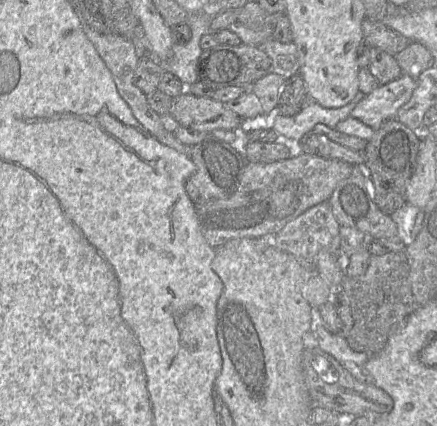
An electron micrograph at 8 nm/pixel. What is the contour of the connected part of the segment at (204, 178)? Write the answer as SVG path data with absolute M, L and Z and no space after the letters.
M200 133L200 140L191 147L189 157L195 164L196 171L187 180L185 189L194 204L230 197L237 190L248 163L231 144L218 139L212 133Z

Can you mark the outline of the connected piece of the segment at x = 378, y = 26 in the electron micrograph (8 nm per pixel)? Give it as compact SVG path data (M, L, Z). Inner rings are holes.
M365 18L362 22L363 43L369 48L378 48L395 56L412 41L386 26L382 21Z

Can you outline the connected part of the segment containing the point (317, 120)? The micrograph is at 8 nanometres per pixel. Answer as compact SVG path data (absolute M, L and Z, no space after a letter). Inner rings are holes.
M359 90L351 102L340 108L325 108L307 99L305 106L296 115L287 117L277 114L273 129L280 137L297 143L306 133L312 131L316 124L325 124L335 129L336 125L345 120L365 96Z

